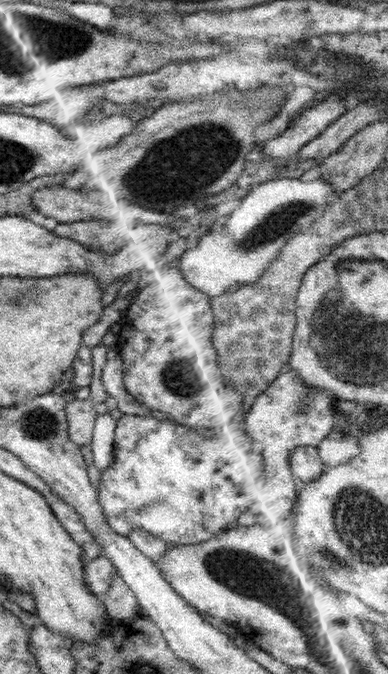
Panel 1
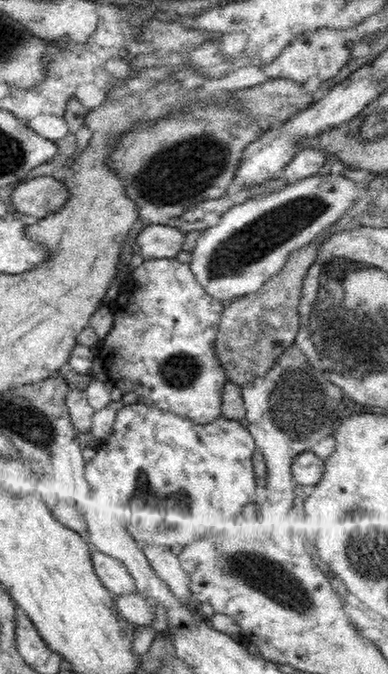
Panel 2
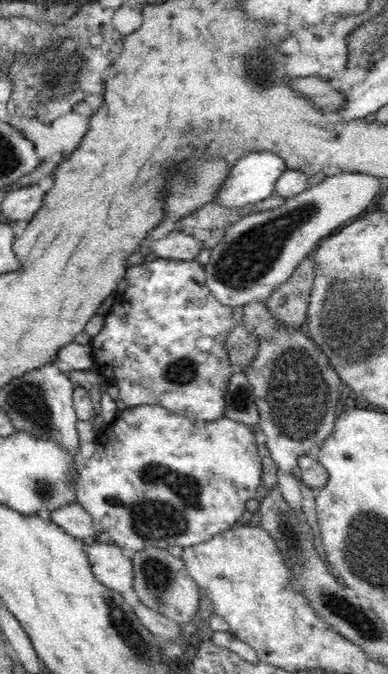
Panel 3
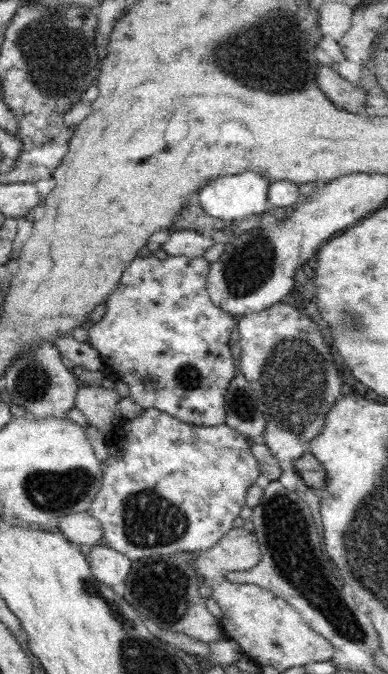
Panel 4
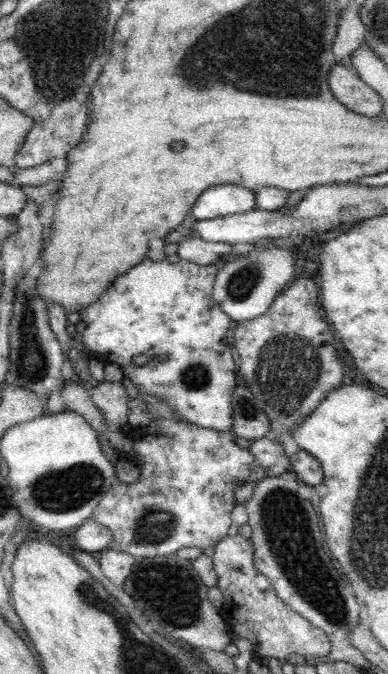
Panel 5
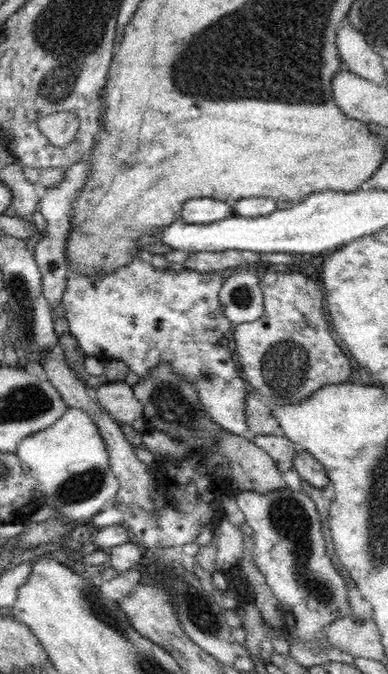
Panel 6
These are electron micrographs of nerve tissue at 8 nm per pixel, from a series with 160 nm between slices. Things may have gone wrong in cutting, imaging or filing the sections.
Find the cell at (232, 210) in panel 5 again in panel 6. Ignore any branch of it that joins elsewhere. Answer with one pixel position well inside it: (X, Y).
(202, 211)

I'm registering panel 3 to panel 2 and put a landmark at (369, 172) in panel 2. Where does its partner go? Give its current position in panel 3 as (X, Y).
(374, 173)

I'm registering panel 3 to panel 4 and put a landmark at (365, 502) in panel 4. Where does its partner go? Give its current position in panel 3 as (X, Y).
(364, 503)

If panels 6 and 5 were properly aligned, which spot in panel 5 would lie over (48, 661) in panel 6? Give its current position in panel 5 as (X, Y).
(47, 661)

